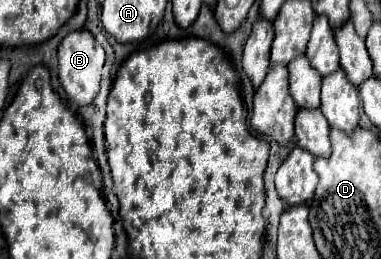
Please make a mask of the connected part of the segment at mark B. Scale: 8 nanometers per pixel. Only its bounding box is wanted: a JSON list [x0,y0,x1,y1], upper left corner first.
[57,29,105,105]

